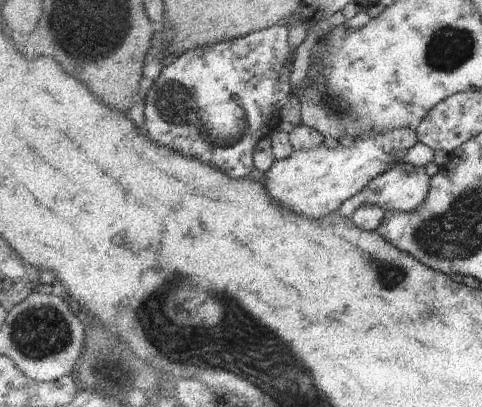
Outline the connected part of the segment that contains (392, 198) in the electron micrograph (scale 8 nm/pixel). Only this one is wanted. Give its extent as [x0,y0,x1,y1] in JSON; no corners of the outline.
[341,163,431,219]

